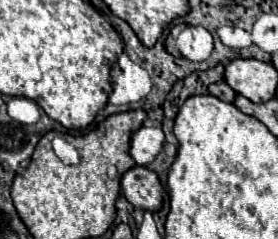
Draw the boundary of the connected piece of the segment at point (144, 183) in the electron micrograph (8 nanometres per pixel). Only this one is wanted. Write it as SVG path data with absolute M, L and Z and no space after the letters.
M132 167L122 175L122 193L138 209L158 211L162 207L164 189L158 175L146 167Z

